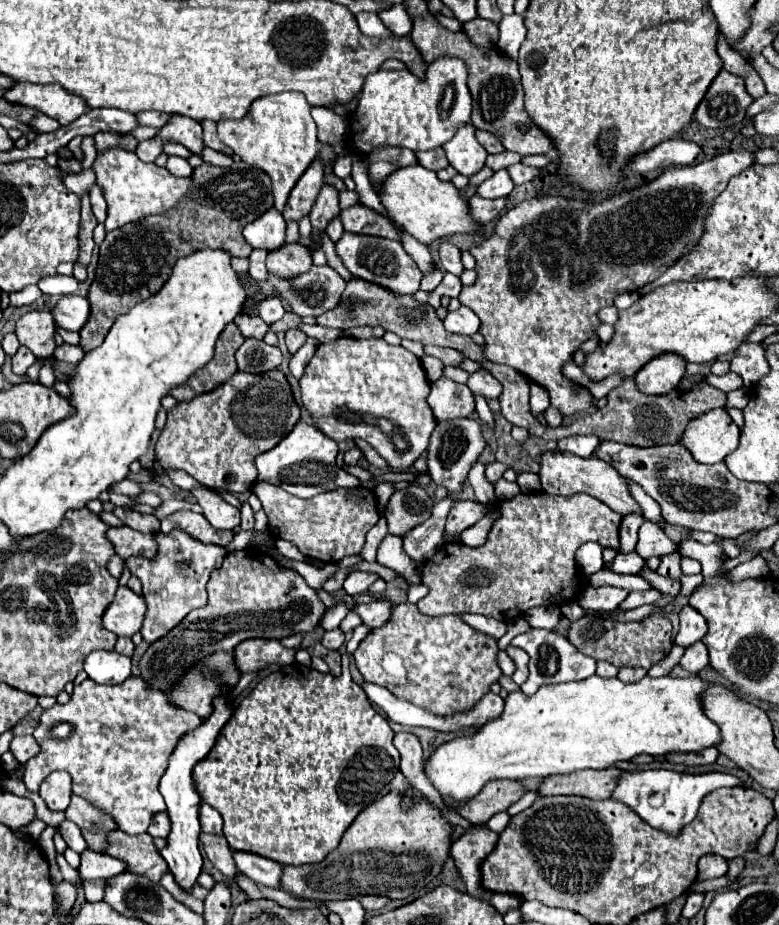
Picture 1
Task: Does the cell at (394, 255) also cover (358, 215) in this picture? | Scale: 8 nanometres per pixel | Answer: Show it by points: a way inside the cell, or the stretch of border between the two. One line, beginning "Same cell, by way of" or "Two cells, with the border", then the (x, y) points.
Two cells, with the border (344, 232), (348, 232), (350, 233), (350, 235), (367, 235), (372, 237), (388, 238), (391, 240), (400, 240)

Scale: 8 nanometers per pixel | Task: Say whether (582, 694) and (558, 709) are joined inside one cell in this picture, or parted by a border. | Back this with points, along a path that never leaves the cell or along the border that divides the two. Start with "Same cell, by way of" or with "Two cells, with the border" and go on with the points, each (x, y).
Same cell, by way of (571, 704)

